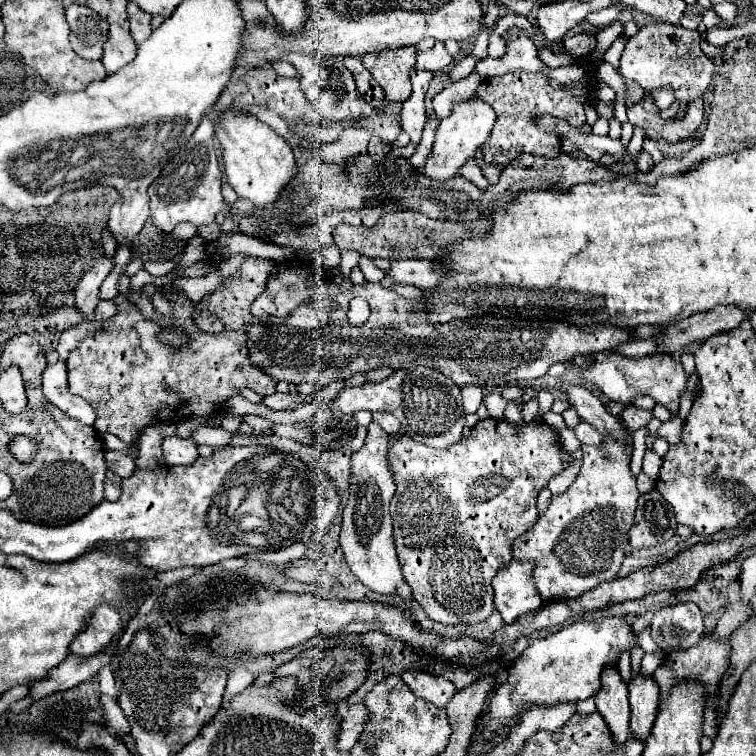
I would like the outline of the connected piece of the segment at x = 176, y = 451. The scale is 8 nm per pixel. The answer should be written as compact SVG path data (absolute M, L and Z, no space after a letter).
M170 436L162 442L162 450L168 466L188 466L198 458L198 444L192 438Z

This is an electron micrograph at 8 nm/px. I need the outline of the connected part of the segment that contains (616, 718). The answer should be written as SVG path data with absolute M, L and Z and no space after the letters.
M614 664L604 668L600 682L602 682L602 688L594 696L598 712L602 714L608 728L612 730L614 740L618 744L624 744L624 740L630 736L630 730L628 730L628 724L630 724L628 686L620 678L620 672Z

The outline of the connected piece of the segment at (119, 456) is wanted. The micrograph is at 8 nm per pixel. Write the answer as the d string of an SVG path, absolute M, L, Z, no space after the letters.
M106 452L104 460L106 460L108 468L112 472L116 472L120 478L128 478L132 474L132 470L136 470L136 464L134 464L136 458L126 452Z

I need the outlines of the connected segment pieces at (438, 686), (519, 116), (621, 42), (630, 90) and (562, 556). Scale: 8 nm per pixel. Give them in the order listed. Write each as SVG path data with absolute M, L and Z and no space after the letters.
M410 670L410 672L404 672L402 680L410 686L410 690L416 696L420 696L440 708L444 708L448 704L448 700L456 694L456 688L450 680L446 680L444 676L434 676L430 672L412 672Z
M506 72L496 78L486 78L478 94L496 110L496 126L488 144L484 144L484 160L488 164L510 164L520 154L538 154L544 158L556 158L560 154L560 138L556 134L548 134L532 124L532 118L538 114L552 114L562 120L568 120L572 126L580 128L584 122L582 102L588 102L592 96L592 78L586 78L578 84L566 84L564 90L556 90L548 84L548 78L538 72Z
M618 38L618 40L606 50L606 54L604 54L604 62L612 64L614 68L618 68L618 66L620 66L620 56L622 56L622 50L624 50L626 42L628 42L626 38Z
M626 82L626 106L636 104L638 100L642 100L644 90L640 86L636 86L636 82Z
M604 436L602 440L602 446L582 446L582 470L574 484L564 494L552 496L550 508L538 518L534 528L524 532L524 536L514 542L514 556L536 562L532 578L544 602L558 600L560 596L576 598L596 588L600 582L614 580L624 560L628 546L628 530L634 524L636 500L640 496L636 488L636 478L630 472L632 444L626 444L624 440L616 440L612 436Z

